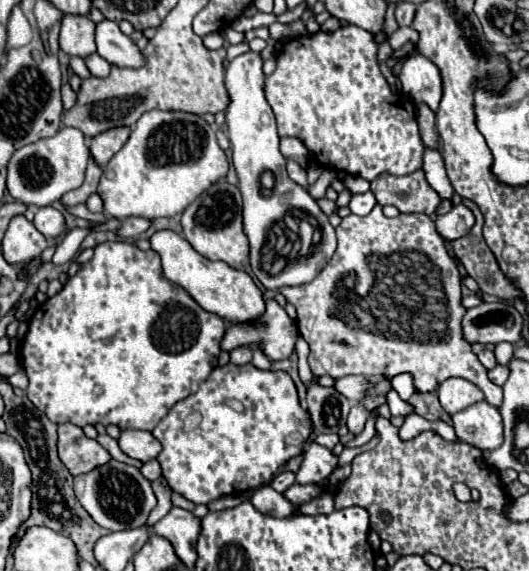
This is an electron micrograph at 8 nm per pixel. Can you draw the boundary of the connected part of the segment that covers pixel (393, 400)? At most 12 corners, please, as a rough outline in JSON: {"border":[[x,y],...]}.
{"border":[[395,389],[385,393],[393,417],[411,415],[413,405],[403,401]]}

